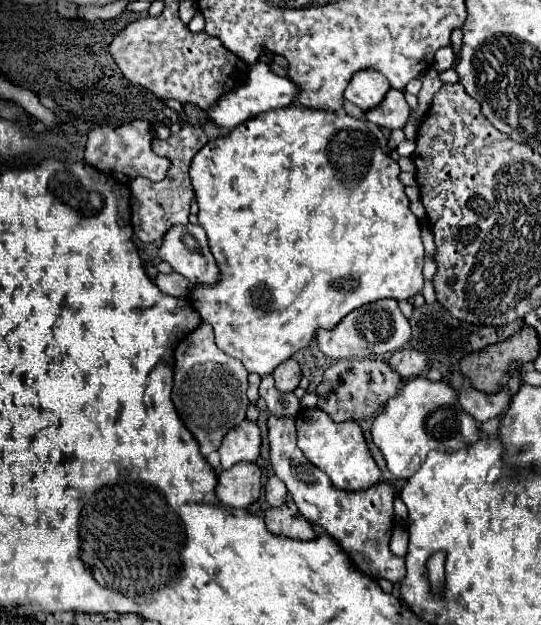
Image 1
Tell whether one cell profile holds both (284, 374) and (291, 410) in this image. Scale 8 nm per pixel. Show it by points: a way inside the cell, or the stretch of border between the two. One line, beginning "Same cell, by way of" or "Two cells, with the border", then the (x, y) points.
Two cells, with the border (272, 373), (272, 376), (275, 380), (275, 387), (281, 393), (294, 393)

